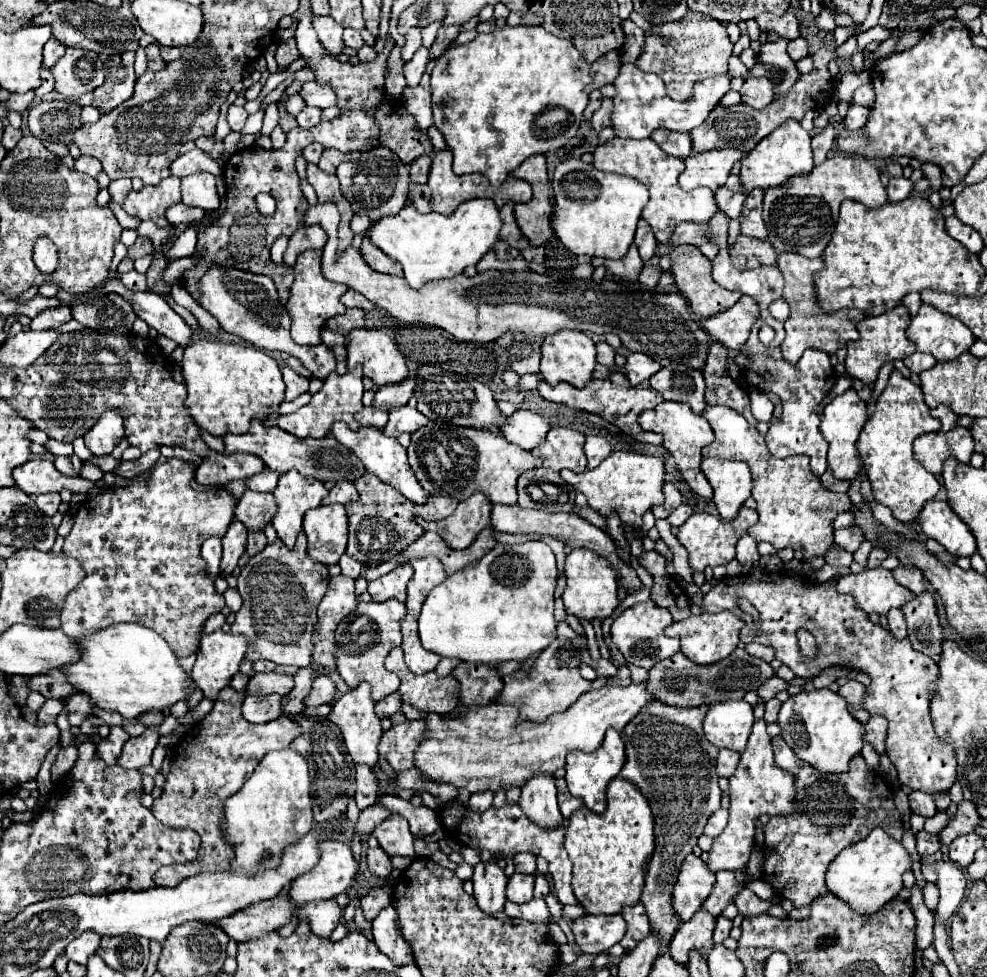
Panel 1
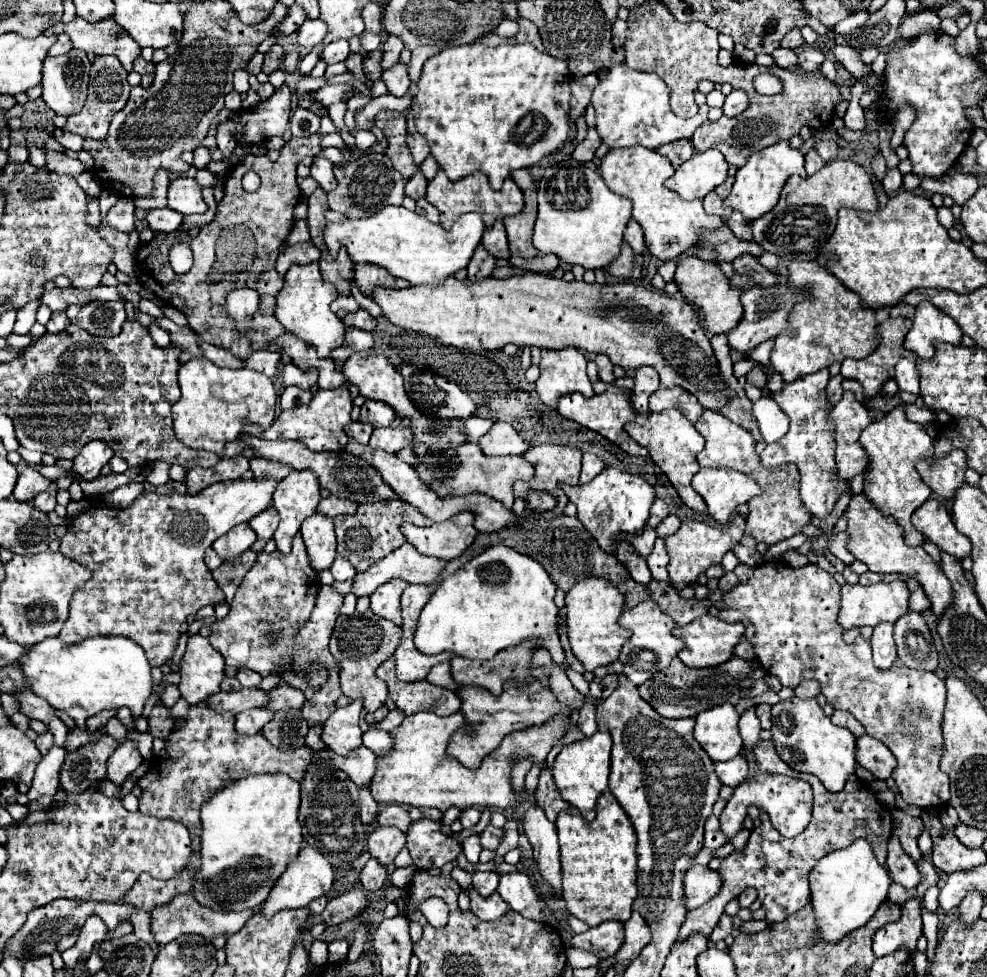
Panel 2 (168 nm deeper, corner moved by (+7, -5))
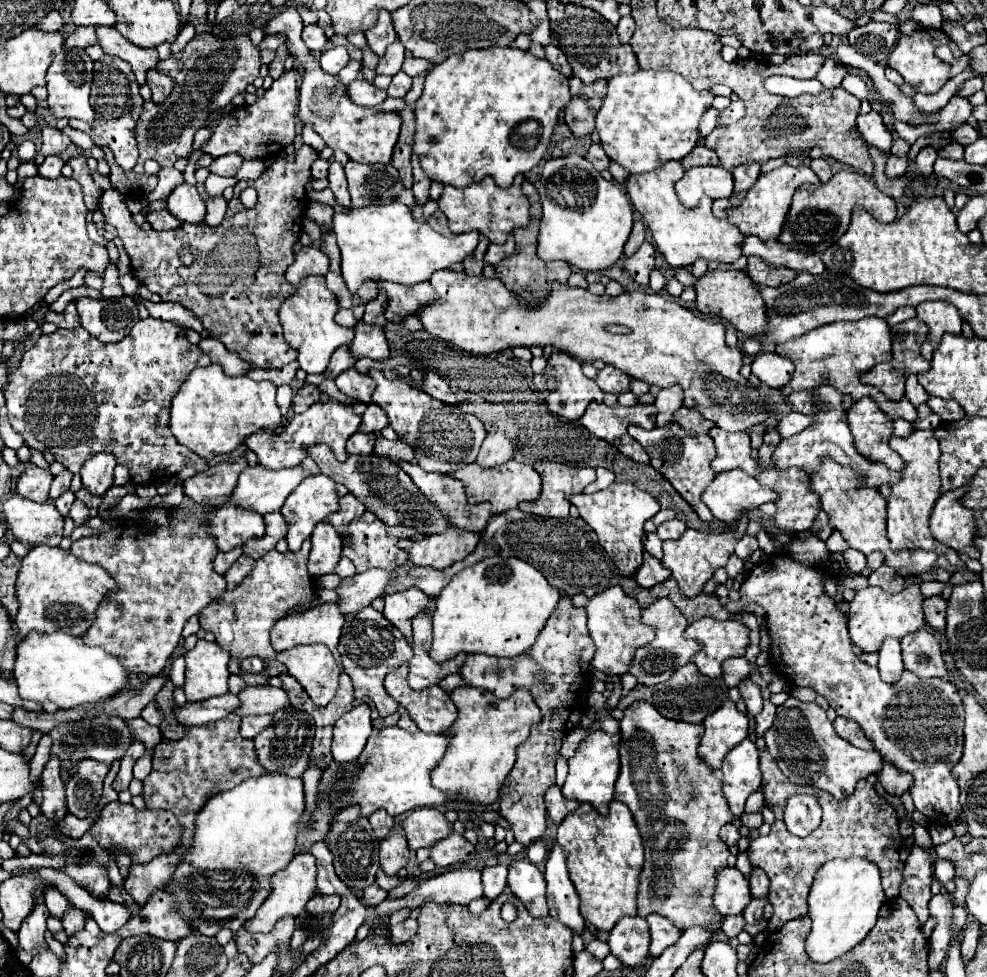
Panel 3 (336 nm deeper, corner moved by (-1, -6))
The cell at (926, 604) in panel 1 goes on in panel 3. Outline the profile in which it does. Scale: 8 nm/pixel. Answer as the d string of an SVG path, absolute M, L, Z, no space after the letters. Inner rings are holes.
M920 628L902 638L904 668L920 678L946 676L946 664L942 658L940 642L926 628Z

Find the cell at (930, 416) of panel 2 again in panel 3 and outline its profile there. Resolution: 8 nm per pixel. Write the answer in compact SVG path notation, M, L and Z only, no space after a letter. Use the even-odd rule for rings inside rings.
M866 316L866 318L856 320L856 322L838 320L838 322L832 322L832 324L826 324L826 326L820 326L820 328L806 332L802 338L794 340L792 344L776 346L776 352L784 358L790 358L796 366L792 380L784 388L780 388L784 396L812 388L812 386L818 386L820 382L830 382L842 394L850 394L854 400L858 400L862 396L872 396L874 402L878 402L878 406L890 418L904 418L910 424L914 424L918 418L916 408L906 398L900 402L892 402L882 392L878 392L876 388L860 382L860 372L866 372L872 366L892 358L892 334L890 334L888 322L882 318Z

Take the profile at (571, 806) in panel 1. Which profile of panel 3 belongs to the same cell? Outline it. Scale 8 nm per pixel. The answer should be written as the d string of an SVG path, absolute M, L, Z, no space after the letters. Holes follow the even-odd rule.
M558 784L548 788L548 792L546 792L546 810L548 810L548 816L554 824L560 824L564 820L564 816L568 816L576 806L578 806L578 802L566 800L562 796Z

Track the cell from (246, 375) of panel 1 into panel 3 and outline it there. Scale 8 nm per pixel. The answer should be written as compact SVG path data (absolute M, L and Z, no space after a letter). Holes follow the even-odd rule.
M220 364L196 368L172 398L170 428L180 444L212 460L218 454L236 450L256 430L276 430L280 426L280 408L276 404L276 384L270 380L254 382L248 376L228 376Z

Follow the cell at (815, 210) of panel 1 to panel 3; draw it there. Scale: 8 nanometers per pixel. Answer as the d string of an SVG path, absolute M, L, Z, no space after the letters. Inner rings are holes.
M840 170L826 184L818 184L818 186L804 184L796 190L778 242L786 244L792 250L800 250L804 254L822 254L846 232L850 212L856 204L864 206L880 222L896 220L894 200L884 192L880 192L874 180L856 172Z

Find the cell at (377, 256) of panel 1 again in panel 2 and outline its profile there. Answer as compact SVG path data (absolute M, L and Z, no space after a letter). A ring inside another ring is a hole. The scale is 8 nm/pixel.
M356 265L354 269L354 283L358 285L360 293L366 297L372 297L376 287L386 287L386 289L404 289L410 287L408 281L404 279L392 279L392 275L386 269L380 269L376 265Z

